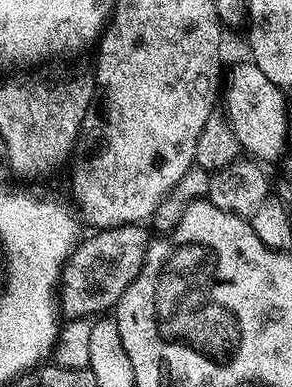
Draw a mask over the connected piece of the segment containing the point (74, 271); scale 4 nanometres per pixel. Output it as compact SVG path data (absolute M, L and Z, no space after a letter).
M128 223L122 227L101 229L96 232L94 243L80 244L79 253L72 256L63 275L63 307L70 311L72 318L97 317L114 310L123 293L127 293L143 269L151 242L147 228L139 223Z

